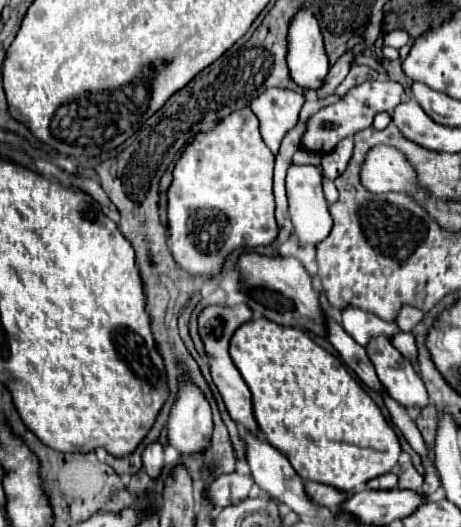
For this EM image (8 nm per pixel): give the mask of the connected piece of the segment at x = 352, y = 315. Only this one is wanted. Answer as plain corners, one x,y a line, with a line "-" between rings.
345,307
341,311
343,315
343,329
359,343
367,345
369,337
373,335
397,335
401,329
395,323
387,323
377,319
377,315
371,315
367,311
361,311
359,307

